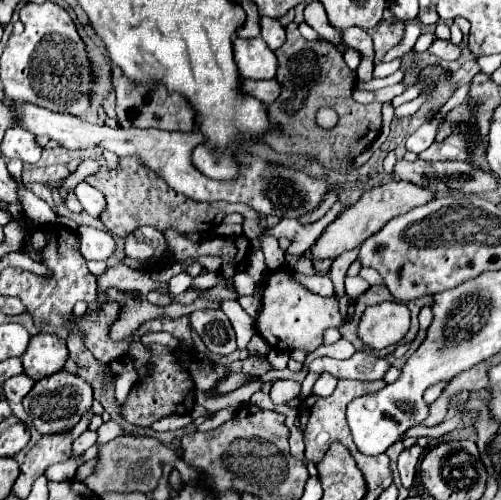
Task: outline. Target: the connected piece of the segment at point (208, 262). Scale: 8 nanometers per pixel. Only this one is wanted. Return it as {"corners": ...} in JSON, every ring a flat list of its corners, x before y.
{"corners":[[201,256,196,260,187,260,184,263,192,264,194,262,201,263,209,272,217,272,221,266,221,258,218,258,217,256]]}

